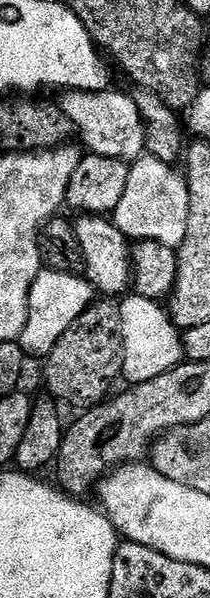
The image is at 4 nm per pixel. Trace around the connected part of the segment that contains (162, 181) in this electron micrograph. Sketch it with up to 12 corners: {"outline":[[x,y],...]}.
{"outline":[[147,155],[131,162],[114,214],[124,237],[179,247],[187,179]]}

